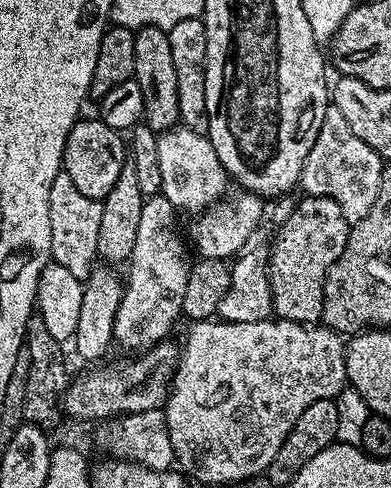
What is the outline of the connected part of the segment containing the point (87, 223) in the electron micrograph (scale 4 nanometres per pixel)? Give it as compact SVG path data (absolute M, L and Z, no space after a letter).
M66 174L54 177L50 184L50 245L51 262L70 269L71 273L85 280L90 268L97 262L98 229L102 222L102 202L94 197L86 197L74 186L74 181Z

